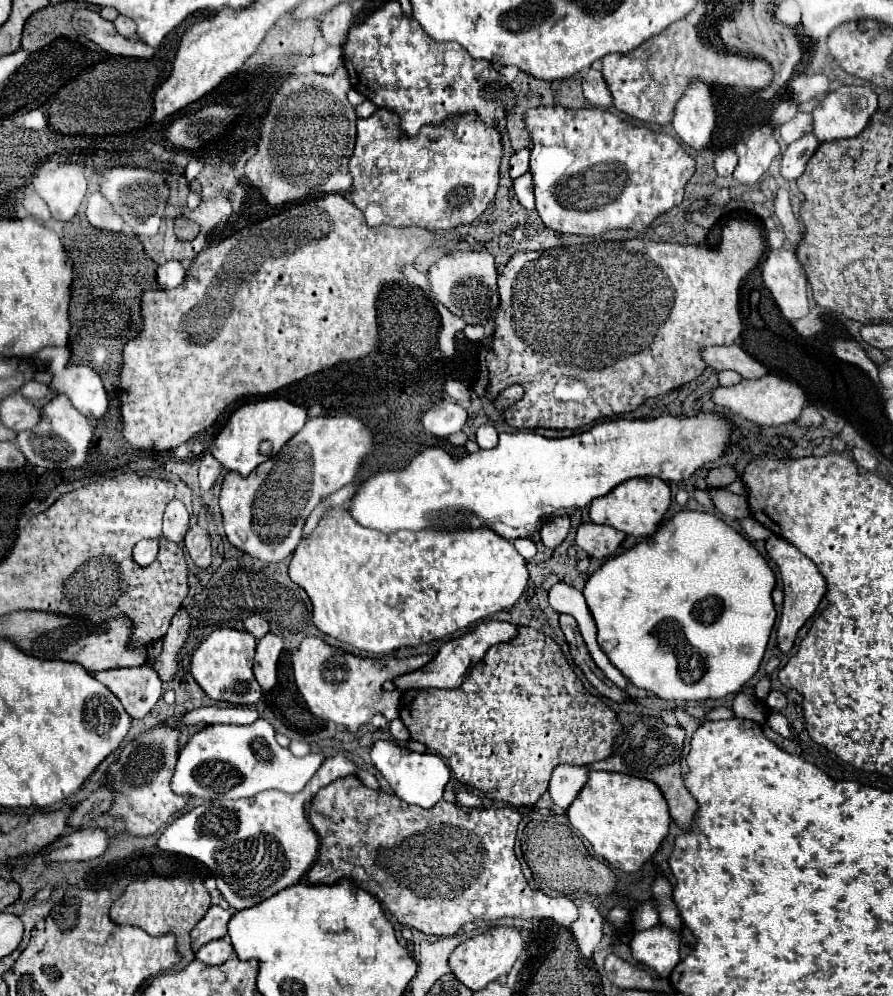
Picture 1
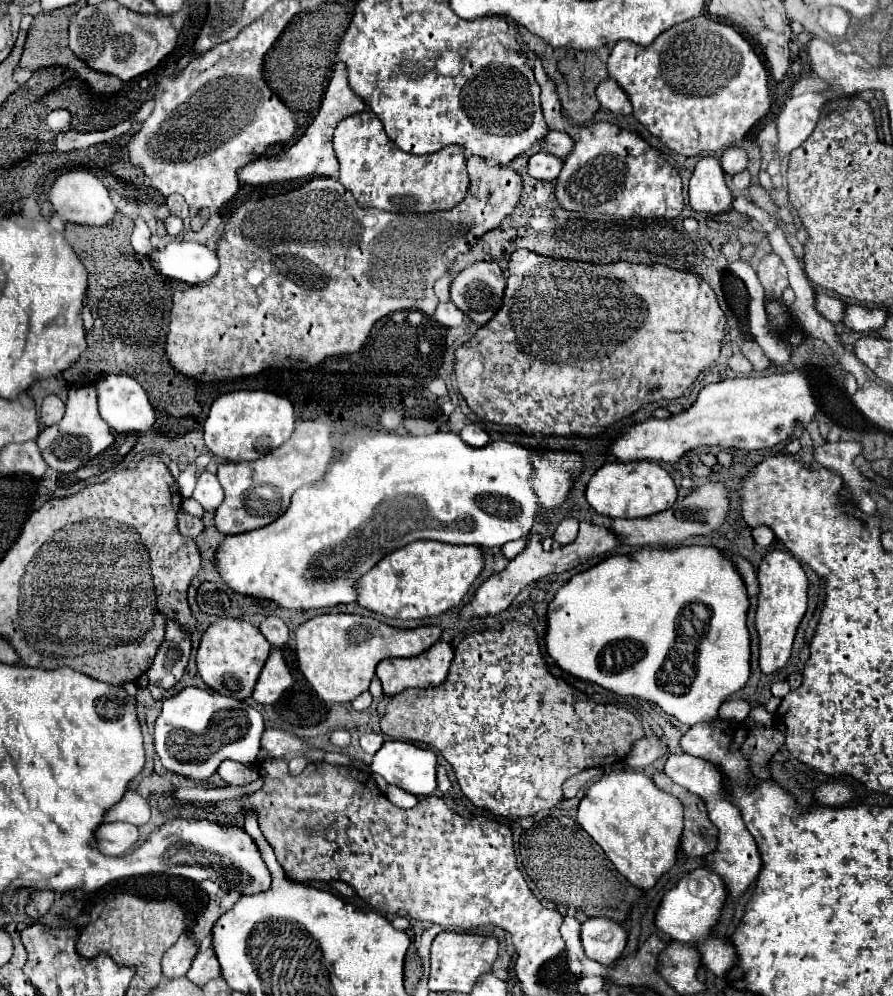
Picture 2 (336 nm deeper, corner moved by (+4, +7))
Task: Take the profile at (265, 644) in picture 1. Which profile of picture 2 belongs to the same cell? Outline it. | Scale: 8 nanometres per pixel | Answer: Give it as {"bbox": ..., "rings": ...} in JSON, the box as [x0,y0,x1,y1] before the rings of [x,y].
{"bbox":[252,647,294,705],"rings":[[[274,647],[260,673],[252,699],[262,705],[274,705],[282,697],[282,693],[292,685],[294,685],[294,677],[286,667],[280,649]]]}

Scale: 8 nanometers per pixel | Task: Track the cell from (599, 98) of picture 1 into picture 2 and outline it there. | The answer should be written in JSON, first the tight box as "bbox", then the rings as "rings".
{"bbox":[596,79,632,115],"rings":[[[614,79],[602,81],[596,89],[596,97],[598,97],[600,105],[610,109],[612,113],[620,113],[620,115],[632,113],[632,103],[630,103],[628,95],[618,87],[618,83]]]}

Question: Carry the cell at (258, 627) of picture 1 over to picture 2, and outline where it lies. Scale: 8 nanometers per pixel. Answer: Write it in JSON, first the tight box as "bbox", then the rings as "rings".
{"bbox":[260,617,288,647],"rings":[[[266,617],[260,625],[260,631],[274,647],[284,647],[288,641],[288,627],[278,617]]]}

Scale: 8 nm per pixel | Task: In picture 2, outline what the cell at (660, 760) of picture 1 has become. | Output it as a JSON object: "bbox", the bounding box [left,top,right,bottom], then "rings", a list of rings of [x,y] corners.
{"bbox":[654,773,718,857],"rings":[[[664,773],[654,775],[654,783],[658,789],[674,795],[684,805],[684,833],[682,833],[682,849],[688,857],[706,857],[714,853],[714,847],[718,847],[718,829],[708,819],[704,801],[700,797],[694,797],[688,789],[678,787],[674,781],[670,781]]]}

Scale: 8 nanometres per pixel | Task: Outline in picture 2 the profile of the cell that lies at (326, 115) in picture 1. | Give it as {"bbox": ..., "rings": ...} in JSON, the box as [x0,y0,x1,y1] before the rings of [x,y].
{"bbox":[238,63,364,185],"rings":[[[336,63],[332,79],[330,79],[330,83],[324,91],[320,111],[318,111],[316,119],[310,123],[310,127],[306,129],[306,133],[302,135],[302,139],[278,157],[272,157],[272,159],[266,159],[266,161],[252,161],[246,167],[242,167],[238,171],[240,183],[268,185],[268,183],[290,181],[290,179],[300,179],[300,177],[318,177],[318,175],[336,177],[338,161],[336,161],[336,155],[334,155],[334,149],[332,149],[332,133],[342,119],[346,119],[350,115],[356,115],[356,113],[362,113],[362,111],[364,111],[364,101],[350,89],[346,65]]]}

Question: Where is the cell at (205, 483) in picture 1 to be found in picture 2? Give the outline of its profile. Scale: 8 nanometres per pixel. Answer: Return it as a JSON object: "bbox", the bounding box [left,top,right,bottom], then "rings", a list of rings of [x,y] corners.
{"bbox":[192,471,224,511],"rings":[[[202,471],[192,497],[204,507],[204,511],[216,511],[218,505],[222,503],[222,499],[224,499],[218,477],[210,471]]]}

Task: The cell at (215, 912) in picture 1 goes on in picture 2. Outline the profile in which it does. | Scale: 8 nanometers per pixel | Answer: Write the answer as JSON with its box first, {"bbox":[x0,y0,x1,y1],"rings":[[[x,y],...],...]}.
{"bbox":[162,935,196,979],"rings":[[[182,935],[176,945],[172,945],[162,957],[162,975],[164,979],[184,977],[190,969],[190,963],[196,955],[196,943],[190,935]]]}

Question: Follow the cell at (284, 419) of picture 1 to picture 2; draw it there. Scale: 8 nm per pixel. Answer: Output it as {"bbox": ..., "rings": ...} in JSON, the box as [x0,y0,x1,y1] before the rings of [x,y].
{"bbox":[204,391,296,461],"rings":[[[232,391],[220,395],[204,423],[206,447],[226,461],[256,461],[286,443],[294,431],[296,415],[286,397],[270,391]]]}

